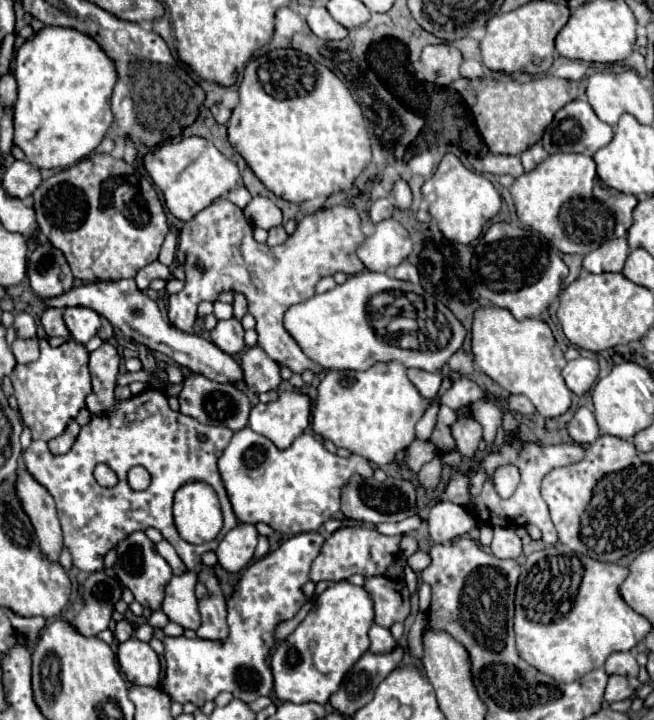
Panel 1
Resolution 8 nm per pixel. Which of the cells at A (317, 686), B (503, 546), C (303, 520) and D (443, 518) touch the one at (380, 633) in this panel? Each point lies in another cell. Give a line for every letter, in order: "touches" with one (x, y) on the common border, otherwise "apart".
A: touches (368, 635)
B: apart
C: apart
D: apart

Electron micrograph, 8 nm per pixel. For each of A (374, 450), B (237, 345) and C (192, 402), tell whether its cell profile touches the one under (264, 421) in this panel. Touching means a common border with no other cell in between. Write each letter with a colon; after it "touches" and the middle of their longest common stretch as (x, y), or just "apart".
A: touches (310, 412)
B: apart
C: touches (248, 416)

